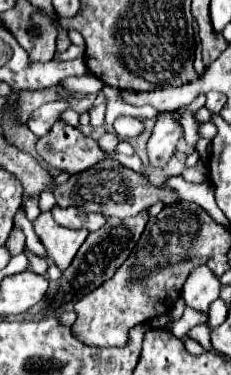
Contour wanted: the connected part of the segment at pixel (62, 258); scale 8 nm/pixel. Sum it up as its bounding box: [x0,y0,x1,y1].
[33,211,89,271]

